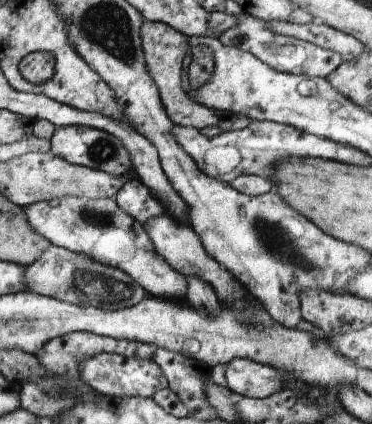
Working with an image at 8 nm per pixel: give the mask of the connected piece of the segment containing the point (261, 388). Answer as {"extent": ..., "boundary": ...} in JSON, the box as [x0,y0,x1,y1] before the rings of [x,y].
{"extent":[227,358,285,398],"boundary":[[[236,358],[227,363],[227,387],[239,396],[265,398],[284,389],[285,376],[273,366]]]}

